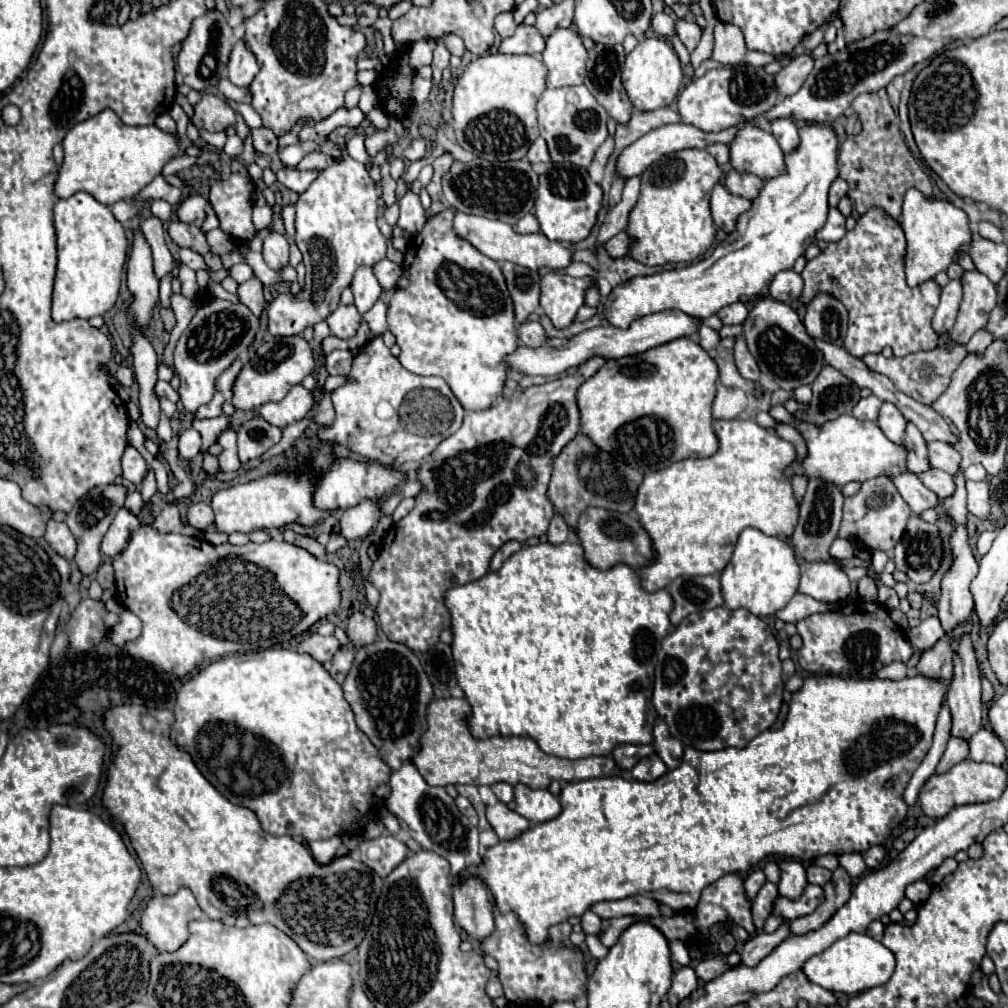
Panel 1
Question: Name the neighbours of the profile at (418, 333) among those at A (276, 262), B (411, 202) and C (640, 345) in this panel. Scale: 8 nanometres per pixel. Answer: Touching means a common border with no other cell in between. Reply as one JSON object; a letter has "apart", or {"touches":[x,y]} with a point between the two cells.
{"A":"apart","B":{"touches":[420,231]},"C":{"touches":[506,355]}}

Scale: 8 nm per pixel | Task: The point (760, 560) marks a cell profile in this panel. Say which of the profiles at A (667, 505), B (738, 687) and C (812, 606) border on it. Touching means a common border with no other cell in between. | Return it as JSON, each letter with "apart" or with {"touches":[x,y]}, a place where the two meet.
{"A":{"touches":[738,537]},"B":{"touches":[747,609]},"C":{"touches":[785,604]}}

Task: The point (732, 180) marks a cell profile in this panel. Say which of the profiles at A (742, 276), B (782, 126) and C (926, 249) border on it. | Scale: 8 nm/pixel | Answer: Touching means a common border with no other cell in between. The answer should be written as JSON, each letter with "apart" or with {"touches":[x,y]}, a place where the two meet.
{"A":{"touches":[758,191]},"B":"apart","C":"apart"}

